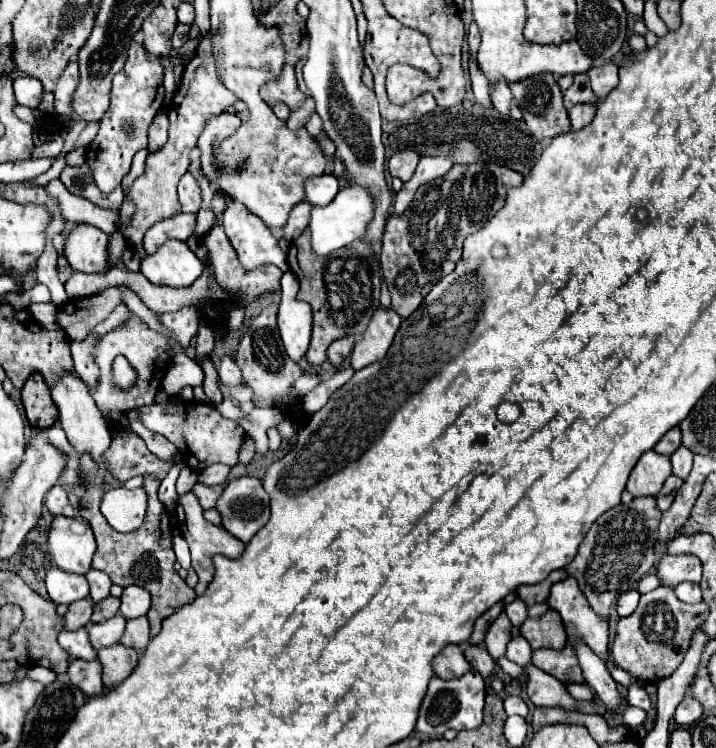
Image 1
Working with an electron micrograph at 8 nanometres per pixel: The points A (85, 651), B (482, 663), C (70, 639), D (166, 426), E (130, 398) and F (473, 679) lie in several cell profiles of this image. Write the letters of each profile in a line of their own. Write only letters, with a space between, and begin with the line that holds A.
A C
B
D
E
F

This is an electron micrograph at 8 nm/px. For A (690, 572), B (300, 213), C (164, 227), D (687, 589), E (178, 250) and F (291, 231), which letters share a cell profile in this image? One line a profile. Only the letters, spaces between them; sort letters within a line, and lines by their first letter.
A
B F
C
D
E

